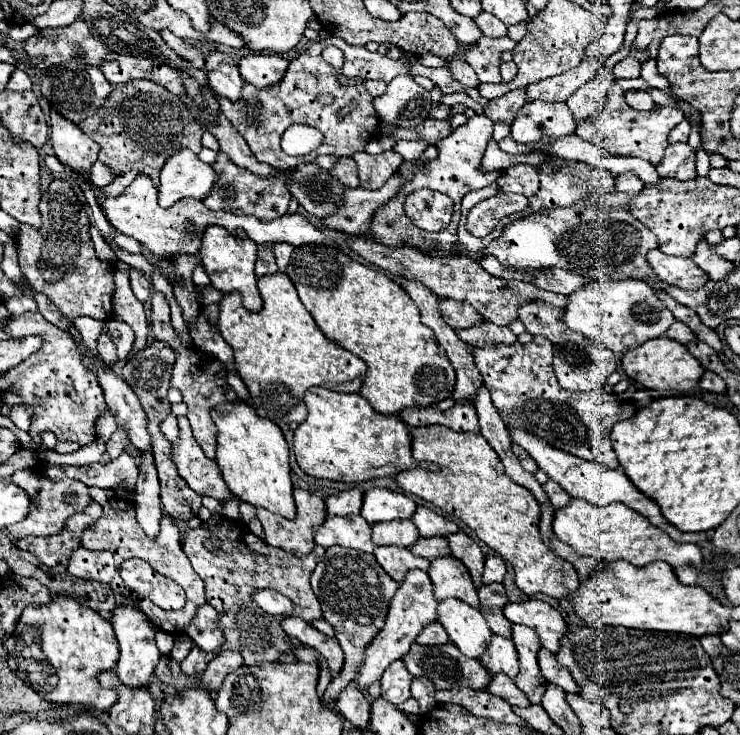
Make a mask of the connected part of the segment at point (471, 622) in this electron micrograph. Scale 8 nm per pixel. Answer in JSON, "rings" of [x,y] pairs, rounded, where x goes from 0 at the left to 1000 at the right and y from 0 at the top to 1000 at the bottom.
{"rings":[[[601,815],[593,820],[593,842],[591,842],[609,875],[634,897],[647,897],[664,875],[664,856],[653,837],[631,826],[631,820],[620,820],[620,815]]]}

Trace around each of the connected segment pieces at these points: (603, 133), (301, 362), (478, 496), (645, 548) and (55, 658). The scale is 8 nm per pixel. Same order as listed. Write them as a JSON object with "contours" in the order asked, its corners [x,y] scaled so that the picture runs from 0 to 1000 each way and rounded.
{"contours":[[[[831,116],[820,127],[820,137],[799,154],[796,165],[807,173],[809,186],[807,197],[815,200],[823,211],[842,211],[842,214],[866,214],[874,216],[880,224],[891,224],[896,216],[899,200],[904,197],[901,186],[912,170],[918,170],[926,156],[912,146],[885,146],[880,151],[858,151],[842,137],[842,124]]],[[[380,369],[369,371],[369,374],[358,374],[350,380],[350,396],[355,404],[355,420],[350,426],[334,423],[326,412],[326,401],[318,396],[318,399],[307,399],[299,407],[296,437],[293,437],[296,453],[301,456],[301,461],[315,475],[318,502],[336,529],[339,551],[345,554],[347,565],[358,567],[374,578],[391,576],[399,581],[415,565],[409,535],[418,527],[434,524],[434,527],[442,527],[442,529],[458,532],[458,535],[485,535],[488,518],[491,518],[493,505],[496,505],[493,494],[485,486],[480,486],[477,480],[450,469],[445,461],[439,461],[439,456],[434,456],[431,445],[426,442],[426,437],[420,434],[420,429],[412,423],[409,412],[404,410],[393,380],[388,380],[388,374]]],[[[572,578],[553,584],[558,624],[585,627],[593,633],[591,644],[545,641],[534,649],[536,660],[599,695],[620,703],[642,728],[658,739],[672,755],[688,763],[696,774],[699,799],[712,807],[736,807],[750,815],[766,812],[782,799],[777,771],[747,755],[747,750],[728,731],[728,684],[718,668],[693,657],[674,630],[674,622],[658,600],[639,586],[618,589],[599,578]]],[[[772,679],[764,690],[750,695],[747,722],[761,739],[772,741],[785,758],[796,755],[809,763],[845,761],[858,771],[872,771],[882,763],[899,763],[909,771],[915,788],[923,796],[936,796],[950,771],[947,747],[942,741],[909,736],[896,720],[880,714],[877,706],[872,706],[869,701],[839,684],[823,684],[820,690],[807,690],[788,679]]],[[[72,810],[64,823],[34,826],[31,837],[26,839],[26,848],[20,850],[20,859],[7,872],[7,880],[12,886],[12,891],[9,891],[12,907],[26,918],[26,924],[36,927],[36,932],[42,932],[58,951],[64,951],[74,959],[109,956],[109,959],[123,959],[123,962],[142,967],[158,951],[158,943],[150,937],[139,937],[131,924],[131,916],[155,907],[158,894],[161,894],[153,853],[131,831],[123,831],[120,826],[109,823],[107,818],[101,818],[93,810]]]]}

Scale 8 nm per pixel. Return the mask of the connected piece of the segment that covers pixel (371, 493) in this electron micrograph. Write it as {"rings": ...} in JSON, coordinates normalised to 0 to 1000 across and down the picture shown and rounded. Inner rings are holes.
{"rings":[[[499,665],[493,668],[488,701],[504,714],[531,706],[555,706],[564,693],[564,684],[545,673],[526,665]]]}

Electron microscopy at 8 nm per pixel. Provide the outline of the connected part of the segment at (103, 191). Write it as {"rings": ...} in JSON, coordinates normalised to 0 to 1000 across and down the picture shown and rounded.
{"rings":[[[178,231],[166,239],[158,239],[151,249],[142,254],[130,256],[130,268],[150,267],[157,268],[166,263],[169,254],[172,254],[188,237],[188,233]]]}

